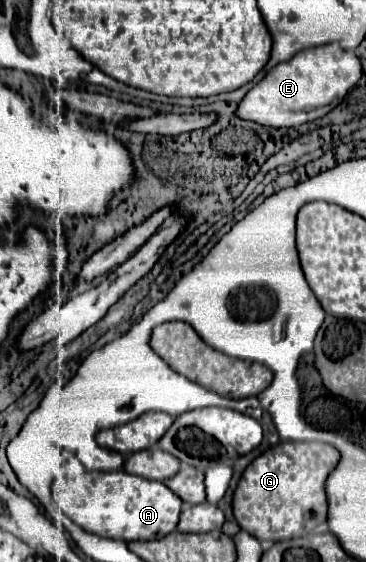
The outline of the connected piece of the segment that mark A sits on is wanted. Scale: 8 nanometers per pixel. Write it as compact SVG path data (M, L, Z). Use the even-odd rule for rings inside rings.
M73 462L65 474L55 478L51 490L61 512L83 530L125 542L163 538L177 528L181 514L181 500L163 482L151 482L123 470L87 472L79 462Z

